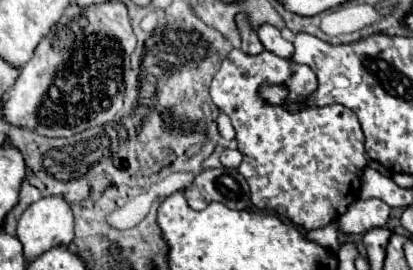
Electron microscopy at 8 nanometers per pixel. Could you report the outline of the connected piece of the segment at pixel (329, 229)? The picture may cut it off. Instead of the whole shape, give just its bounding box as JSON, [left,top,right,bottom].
[306,220,340,250]

